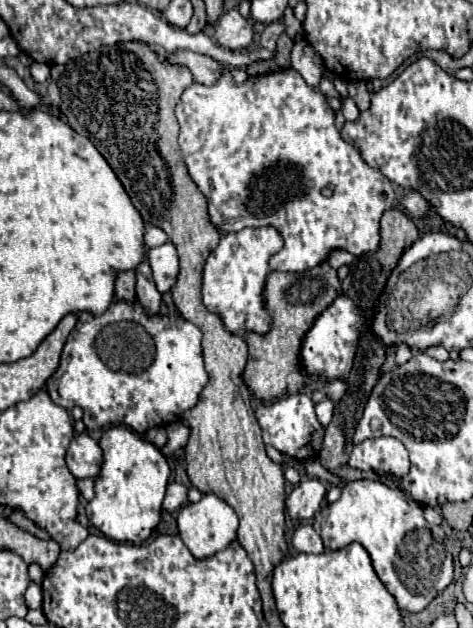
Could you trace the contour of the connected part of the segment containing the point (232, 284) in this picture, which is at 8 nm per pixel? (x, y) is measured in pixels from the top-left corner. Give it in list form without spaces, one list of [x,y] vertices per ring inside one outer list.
[[[258,228],[258,230],[242,230],[242,232],[230,232],[226,236],[220,238],[220,244],[210,252],[206,264],[204,264],[204,284],[202,284],[202,300],[204,306],[212,312],[218,314],[222,318],[224,328],[240,338],[248,338],[250,332],[254,334],[268,334],[274,326],[272,322],[272,314],[266,308],[266,300],[264,300],[264,288],[266,288],[266,276],[270,274],[270,258],[284,246],[282,236],[274,230],[274,228]]]

